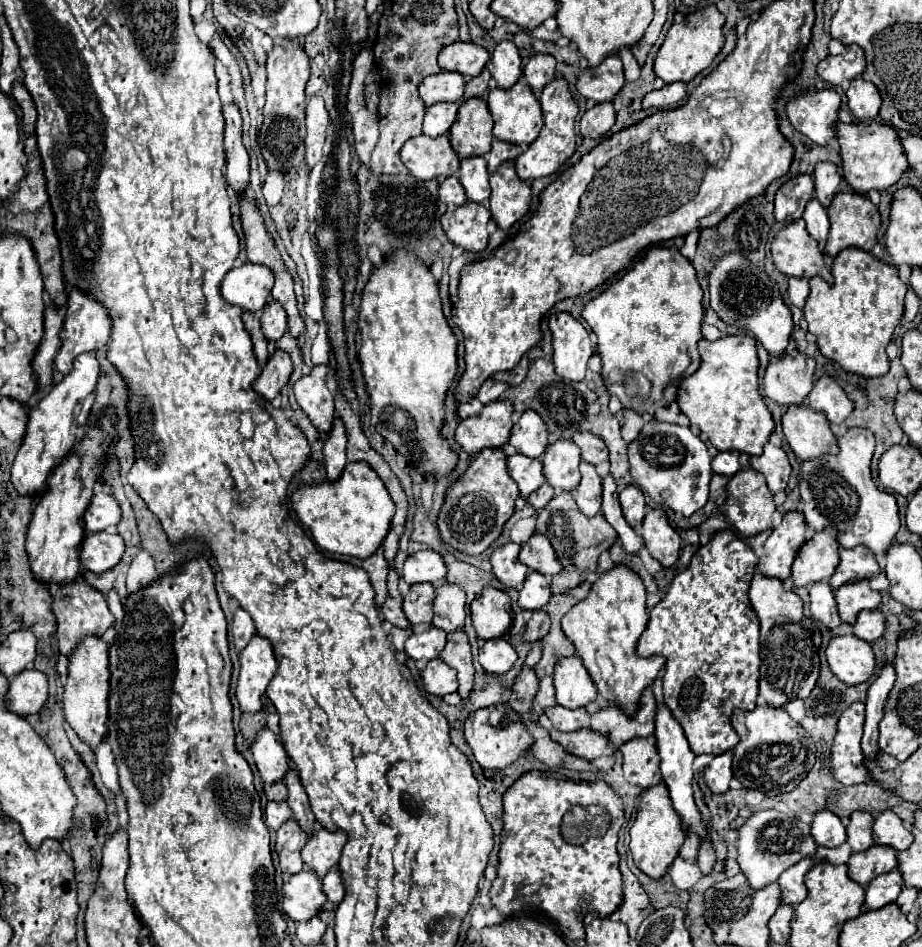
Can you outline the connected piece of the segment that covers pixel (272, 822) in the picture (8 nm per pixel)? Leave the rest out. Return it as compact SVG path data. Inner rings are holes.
M270 801L270 803L266 805L266 825L268 825L268 827L280 829L280 825L282 825L284 821L288 821L288 819L292 819L292 811L290 811L290 807L288 807L286 801L280 801L280 803Z

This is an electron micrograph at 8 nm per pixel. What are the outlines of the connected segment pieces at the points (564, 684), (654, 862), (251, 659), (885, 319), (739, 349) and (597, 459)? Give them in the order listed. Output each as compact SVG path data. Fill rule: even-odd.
M578 657L560 659L554 673L554 687L558 705L568 709L586 707L598 697L596 685Z
M660 783L658 787L650 787L642 793L642 805L638 807L638 817L630 829L630 837L630 851L636 867L650 879L660 879L672 865L674 857L680 853L680 847L686 839L680 827L680 819L676 811L672 811L672 801L668 799L668 789L664 787L664 783Z
M254 635L248 647L240 653L236 699L242 713L256 713L262 709L260 699L266 693L266 687L272 681L276 667L278 665L268 639Z
M856 247L842 249L832 261L834 285L828 285L822 277L810 279L810 295L804 305L804 319L808 321L808 331L818 337L818 349L824 357L840 363L848 373L858 373L862 377L880 377L890 369L890 361L886 357L886 345L892 339L896 325L904 313L904 295L906 285L898 277L898 267L888 265L876 259L872 253L866 253Z
M744 333L722 337L718 341L700 339L698 351L702 363L694 375L682 379L676 403L690 423L698 425L718 451L724 451L712 459L712 471L732 477L740 471L740 453L762 455L762 447L774 431L772 415L758 391L756 341Z
M576 433L572 437L572 441L580 447L584 461L588 461L592 465L600 465L600 463L608 461L608 447L600 437L596 437L592 433Z

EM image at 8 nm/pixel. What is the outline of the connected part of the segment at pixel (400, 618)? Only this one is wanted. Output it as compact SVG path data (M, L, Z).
M388 597L384 607L382 607L382 619L400 627L400 629L410 629L412 625L408 623L404 611L402 611L402 599L394 599L394 597Z

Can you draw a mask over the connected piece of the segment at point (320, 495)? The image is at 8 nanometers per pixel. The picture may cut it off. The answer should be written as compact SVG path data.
M348 463L336 483L300 485L292 497L298 519L310 529L320 551L368 559L382 545L394 517L392 499L382 479L366 463Z

